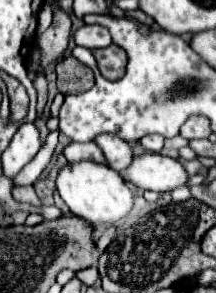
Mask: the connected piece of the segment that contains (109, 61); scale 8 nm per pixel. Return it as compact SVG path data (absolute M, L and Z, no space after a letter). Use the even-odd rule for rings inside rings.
M96 49L94 57L98 61L98 69L100 73L110 79L116 81L124 75L126 71L126 63L128 63L128 55L120 49Z

